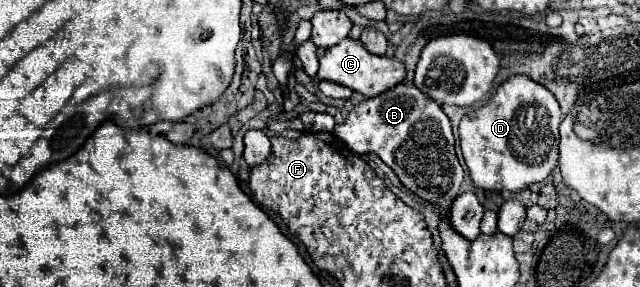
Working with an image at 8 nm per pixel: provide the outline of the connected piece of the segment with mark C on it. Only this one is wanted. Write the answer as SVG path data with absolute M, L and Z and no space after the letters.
M343 39L335 47L317 49L317 55L319 55L319 63L321 63L319 73L317 73L319 79L335 81L365 97L377 97L379 93L393 89L395 85L399 85L405 79L405 65L399 59L373 55L361 45L361 41L355 41L355 39Z

